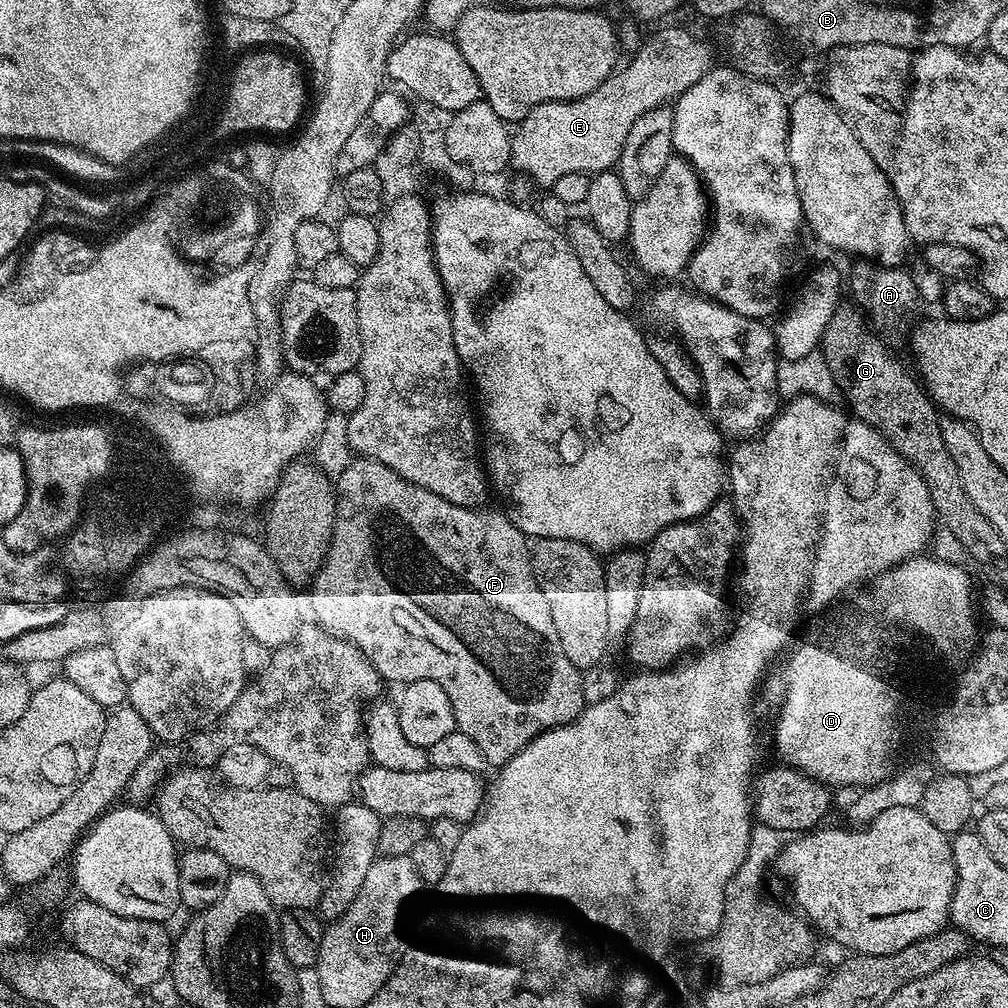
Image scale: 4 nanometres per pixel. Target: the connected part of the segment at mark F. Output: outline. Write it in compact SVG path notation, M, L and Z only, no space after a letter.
M367 458L353 459L352 464L346 466L346 470L335 481L334 487L337 498L332 544L328 547L324 565L310 581L312 612L320 619L317 620L319 627L352 643L372 663L374 670L378 670L381 681L393 680L397 686L419 680L438 682L438 686L446 690L446 698L450 698L457 729L477 744L478 750L482 750L484 755L485 765L488 766L506 763L535 736L540 736L559 724L570 724L586 707L581 669L576 668L574 662L566 658L566 654L562 654L544 592L536 585L529 541L505 513L504 517L500 512L484 512L480 508L463 508L454 502L446 502L446 498L438 498L438 494L406 482L406 478L394 474L394 470L382 466L382 462Z

